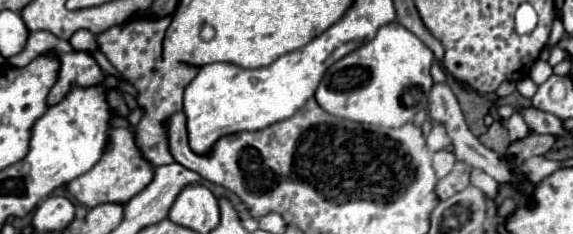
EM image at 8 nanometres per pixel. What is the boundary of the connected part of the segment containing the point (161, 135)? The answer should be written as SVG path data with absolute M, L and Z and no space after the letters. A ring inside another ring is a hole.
M136 16L136 18L128 20L130 24L112 26L110 30L96 36L100 52L110 60L110 64L120 74L124 74L134 84L134 88L138 92L136 102L144 110L144 114L142 114L138 126L134 128L134 138L136 138L136 146L138 146L142 158L146 158L152 166L164 166L164 164L174 162L174 158L168 150L166 128L162 124L170 114L174 114L176 110L182 110L184 88L198 74L198 68L188 66L188 64L180 64L178 68L174 68L170 72L162 70L162 40L164 40L164 32L166 32L170 20L172 20L172 16L166 16L160 20Z

